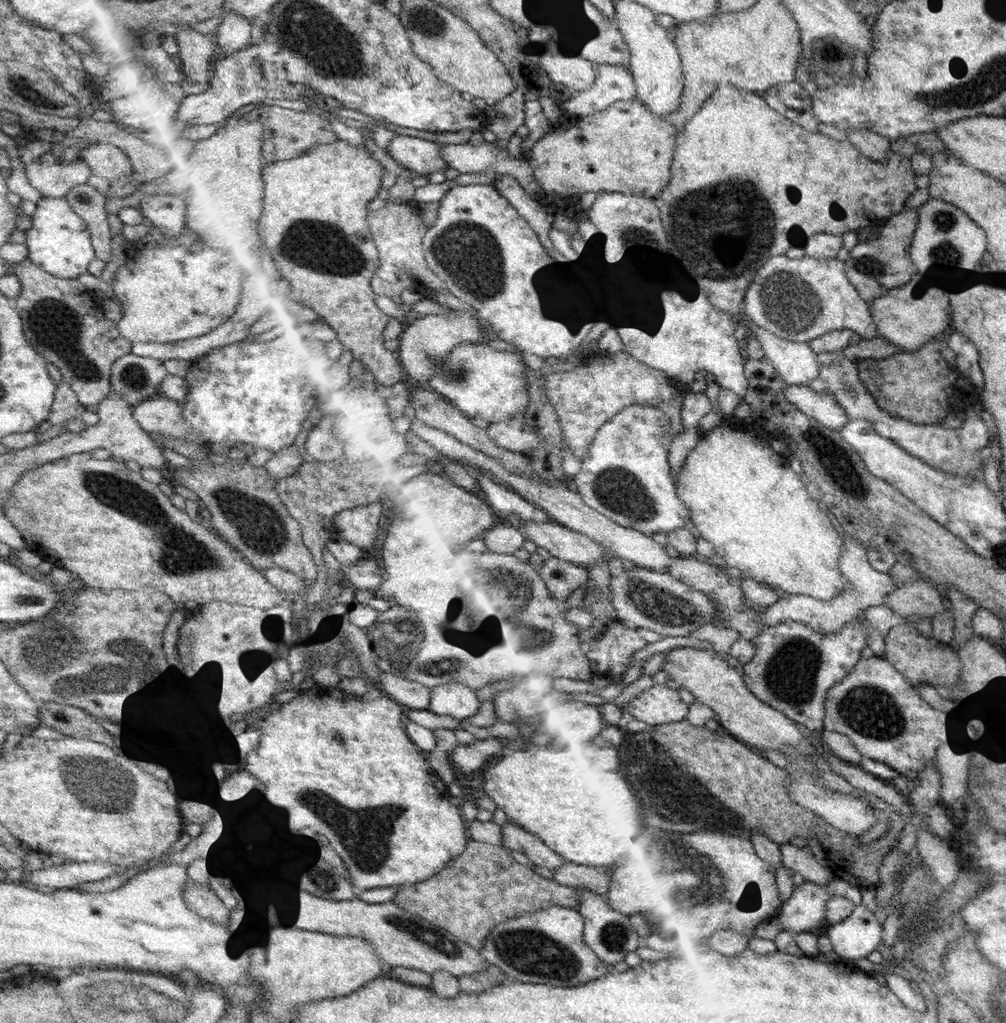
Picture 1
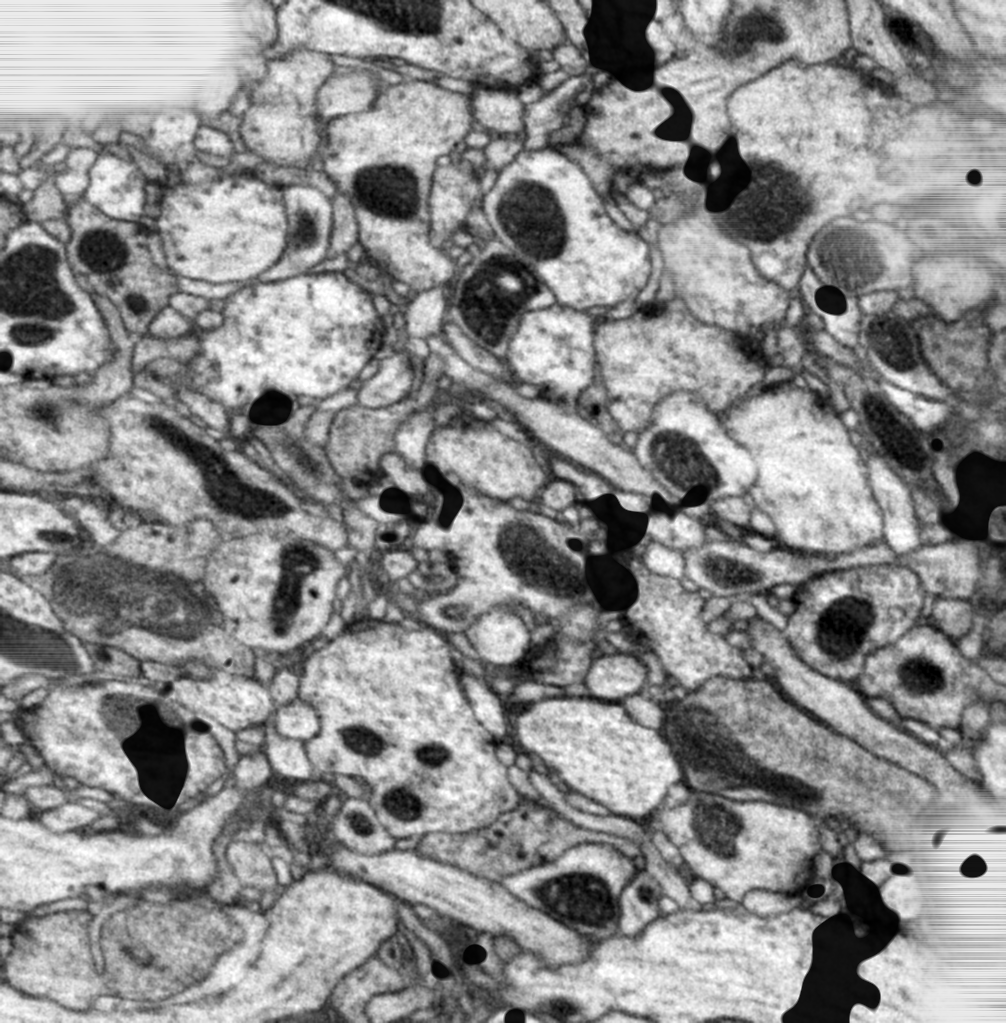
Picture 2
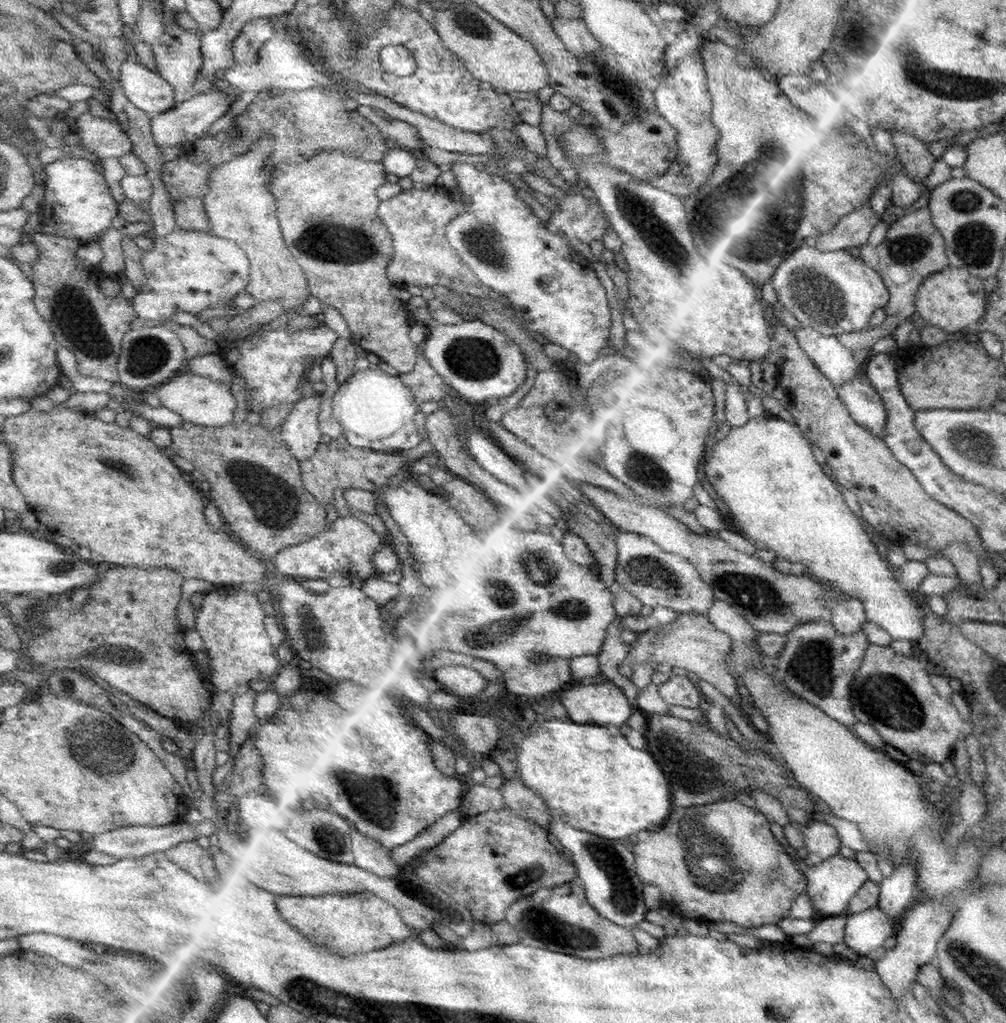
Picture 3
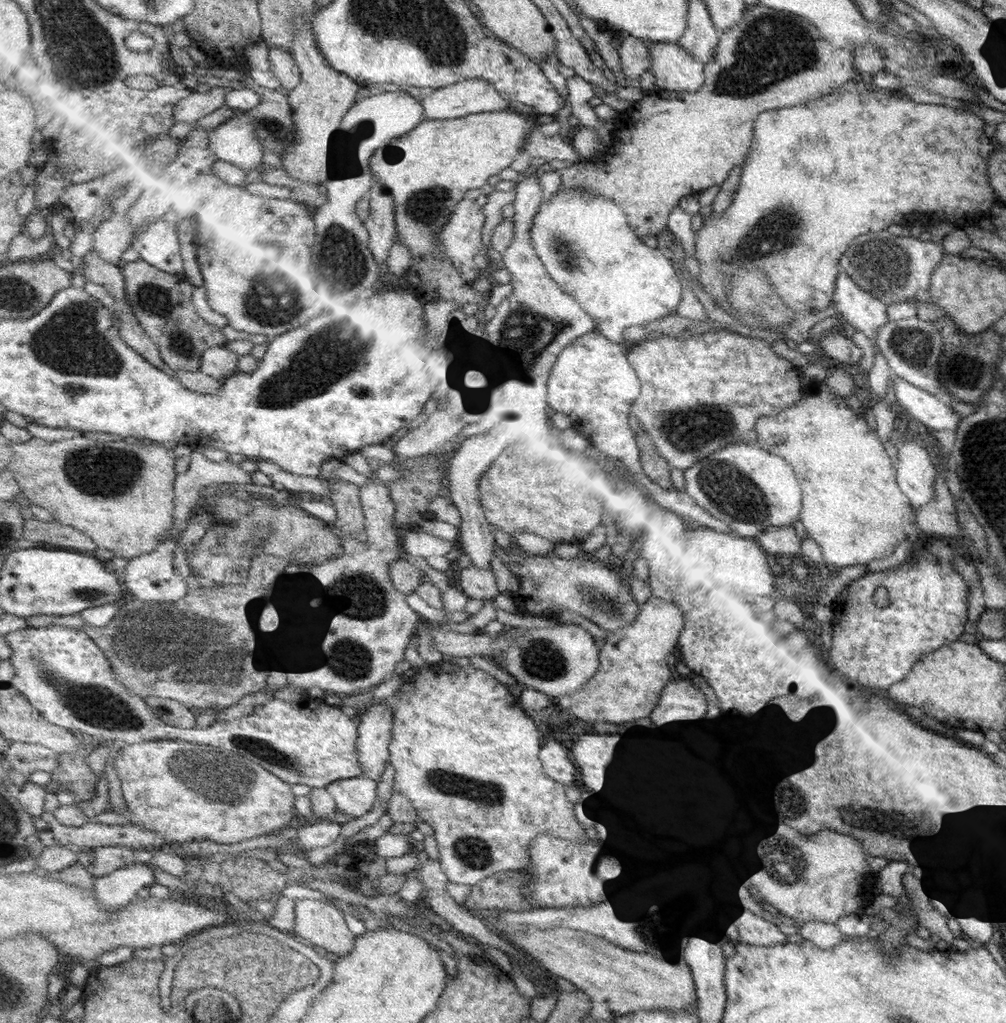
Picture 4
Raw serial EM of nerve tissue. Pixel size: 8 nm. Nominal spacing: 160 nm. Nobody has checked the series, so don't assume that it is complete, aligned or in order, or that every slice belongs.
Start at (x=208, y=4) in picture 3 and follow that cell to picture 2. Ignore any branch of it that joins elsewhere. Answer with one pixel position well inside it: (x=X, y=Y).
(x=259, y=17)

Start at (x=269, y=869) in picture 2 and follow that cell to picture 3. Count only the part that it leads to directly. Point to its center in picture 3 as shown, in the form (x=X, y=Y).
(x=197, y=860)

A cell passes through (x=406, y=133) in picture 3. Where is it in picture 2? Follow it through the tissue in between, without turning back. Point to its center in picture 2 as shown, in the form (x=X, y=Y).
(x=498, y=110)

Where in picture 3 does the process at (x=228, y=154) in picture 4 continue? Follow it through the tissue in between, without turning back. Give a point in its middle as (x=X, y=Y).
(x=179, y=54)

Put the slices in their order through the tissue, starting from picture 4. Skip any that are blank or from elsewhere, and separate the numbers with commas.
4, 2, 1, 3

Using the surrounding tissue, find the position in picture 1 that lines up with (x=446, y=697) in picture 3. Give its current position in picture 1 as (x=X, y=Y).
(x=431, y=728)

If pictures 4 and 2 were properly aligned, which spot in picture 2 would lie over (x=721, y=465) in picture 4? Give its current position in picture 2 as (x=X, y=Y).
(x=681, y=444)

